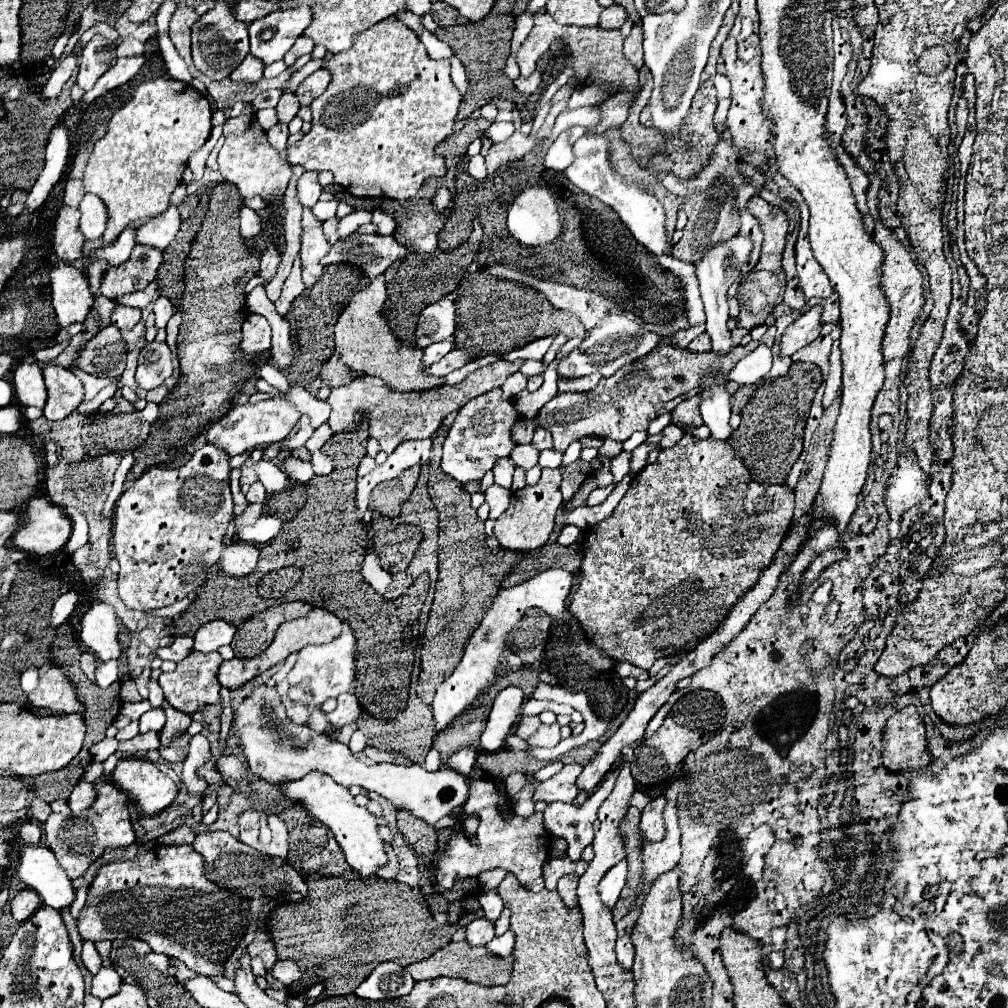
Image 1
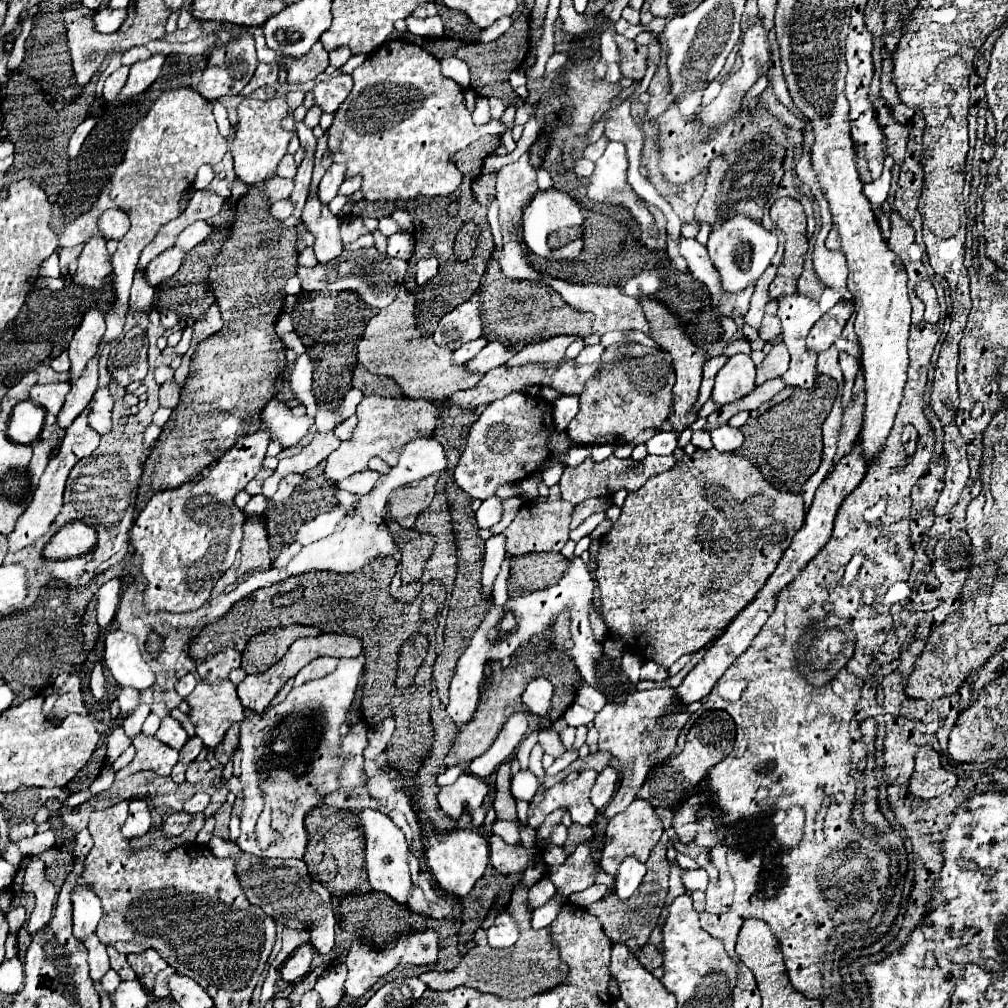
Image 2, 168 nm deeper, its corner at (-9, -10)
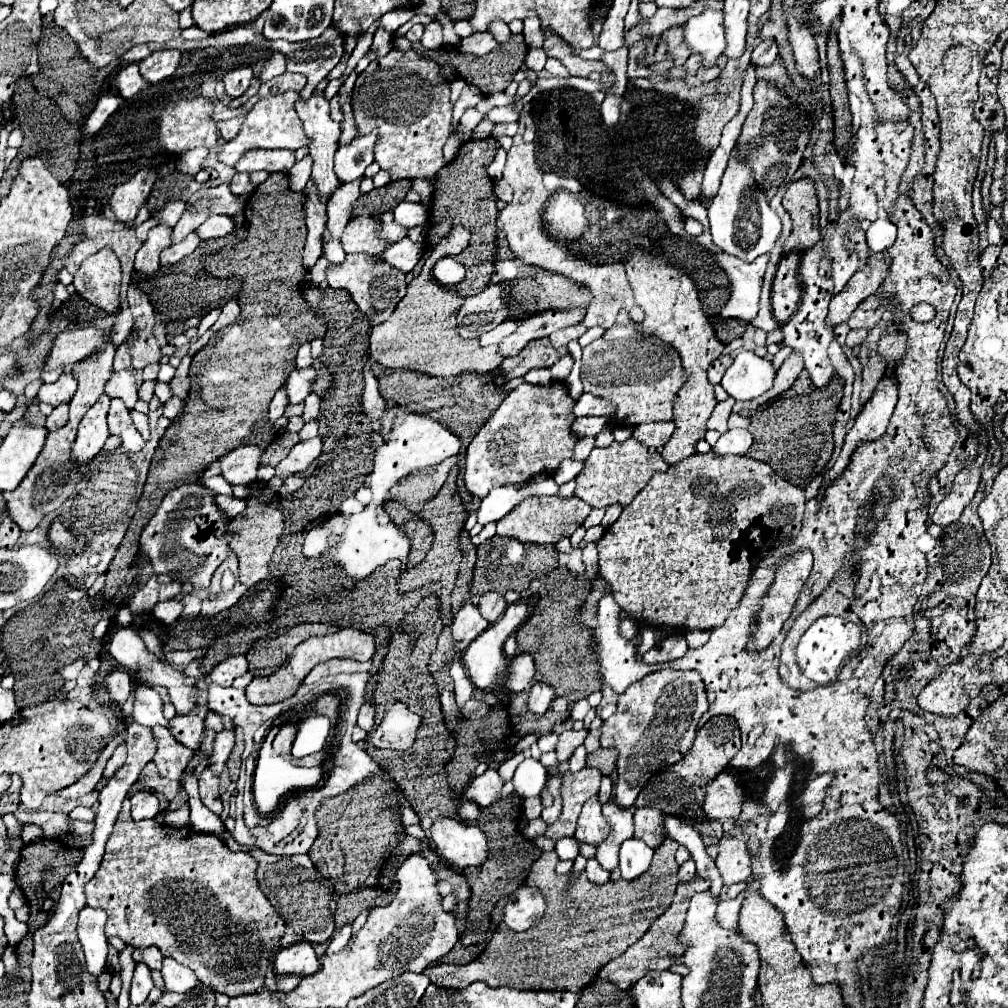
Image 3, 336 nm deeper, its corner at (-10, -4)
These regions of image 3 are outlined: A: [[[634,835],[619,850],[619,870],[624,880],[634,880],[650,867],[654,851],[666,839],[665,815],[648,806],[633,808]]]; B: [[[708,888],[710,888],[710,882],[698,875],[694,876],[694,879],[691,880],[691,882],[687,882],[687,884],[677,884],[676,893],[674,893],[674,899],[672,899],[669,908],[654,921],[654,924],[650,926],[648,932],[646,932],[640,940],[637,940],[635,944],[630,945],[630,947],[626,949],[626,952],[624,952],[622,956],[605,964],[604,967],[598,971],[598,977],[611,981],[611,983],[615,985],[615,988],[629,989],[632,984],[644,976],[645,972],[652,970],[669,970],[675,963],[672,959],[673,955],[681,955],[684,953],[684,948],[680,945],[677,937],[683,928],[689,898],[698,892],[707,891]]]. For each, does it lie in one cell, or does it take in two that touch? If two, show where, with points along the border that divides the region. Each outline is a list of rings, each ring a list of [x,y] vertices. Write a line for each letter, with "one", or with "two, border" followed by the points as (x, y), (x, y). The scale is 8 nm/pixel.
A: two, border (632, 837), (641, 839), (655, 850)
B: one

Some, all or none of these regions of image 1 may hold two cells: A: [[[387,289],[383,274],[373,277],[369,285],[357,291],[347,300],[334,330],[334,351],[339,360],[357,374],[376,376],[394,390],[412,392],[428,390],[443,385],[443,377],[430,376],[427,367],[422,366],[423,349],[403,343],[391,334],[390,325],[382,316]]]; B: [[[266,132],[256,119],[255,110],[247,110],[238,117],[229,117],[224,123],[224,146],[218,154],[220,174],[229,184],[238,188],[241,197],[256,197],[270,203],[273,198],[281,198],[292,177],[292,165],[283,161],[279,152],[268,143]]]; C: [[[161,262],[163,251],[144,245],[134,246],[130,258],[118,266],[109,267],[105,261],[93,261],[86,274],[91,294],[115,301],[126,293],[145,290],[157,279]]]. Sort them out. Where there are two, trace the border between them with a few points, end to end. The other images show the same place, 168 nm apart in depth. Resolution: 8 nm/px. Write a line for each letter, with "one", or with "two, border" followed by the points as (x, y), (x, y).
A: one
B: one
C: two, border (108, 266), (102, 273), (98, 284), (99, 294)

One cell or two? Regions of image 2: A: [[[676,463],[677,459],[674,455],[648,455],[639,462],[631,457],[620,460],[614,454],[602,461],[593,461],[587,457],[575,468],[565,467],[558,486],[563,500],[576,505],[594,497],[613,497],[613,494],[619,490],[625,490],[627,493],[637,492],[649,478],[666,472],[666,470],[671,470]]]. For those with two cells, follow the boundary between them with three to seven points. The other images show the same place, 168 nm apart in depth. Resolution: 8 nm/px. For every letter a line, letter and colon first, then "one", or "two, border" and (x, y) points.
A: one

